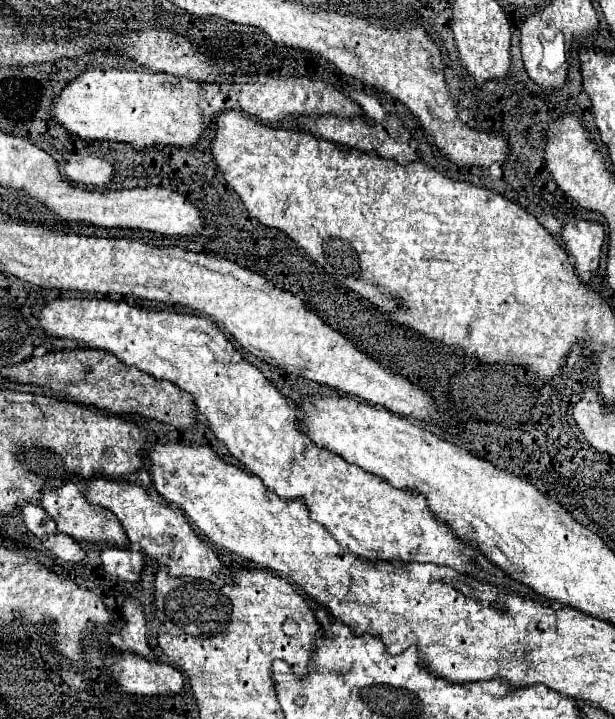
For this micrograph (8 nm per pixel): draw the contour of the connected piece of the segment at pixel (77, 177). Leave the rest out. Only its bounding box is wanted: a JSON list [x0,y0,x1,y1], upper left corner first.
[64,156,114,186]

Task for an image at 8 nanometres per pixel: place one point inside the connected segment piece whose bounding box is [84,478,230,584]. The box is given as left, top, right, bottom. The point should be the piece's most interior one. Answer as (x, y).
(162, 531)

